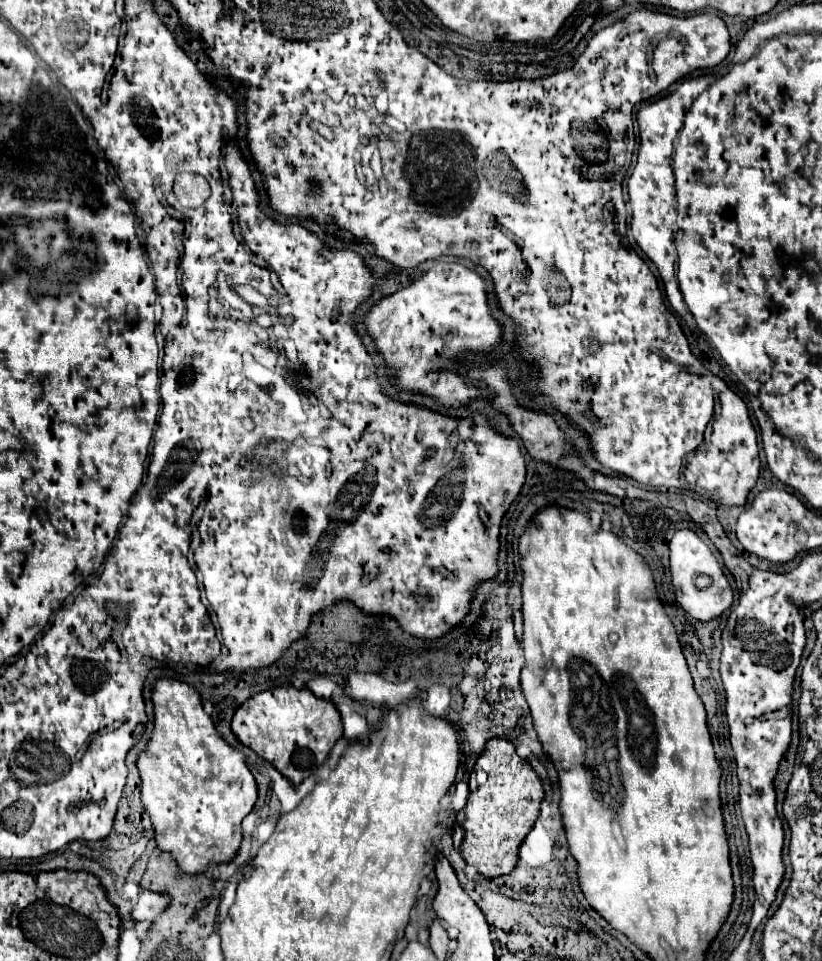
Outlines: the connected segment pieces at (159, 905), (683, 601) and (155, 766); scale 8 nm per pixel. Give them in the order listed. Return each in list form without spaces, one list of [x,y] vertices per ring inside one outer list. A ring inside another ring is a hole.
[[[143,891],[139,895],[139,901],[135,903],[131,915],[135,921],[155,921],[165,911],[167,905],[169,905],[169,895]]]
[[[681,529],[669,543],[669,571],[677,605],[697,621],[711,621],[733,605],[733,591],[711,549],[691,529]]]
[[[159,679],[153,687],[155,729],[147,749],[139,755],[137,767],[141,773],[141,801],[151,817],[157,847],[171,853],[177,865],[187,875],[201,875],[211,863],[229,863],[241,845],[241,821],[257,801],[257,783],[251,775],[241,751],[233,749],[215,729],[213,719],[203,711],[199,693],[187,683],[175,679]]]

